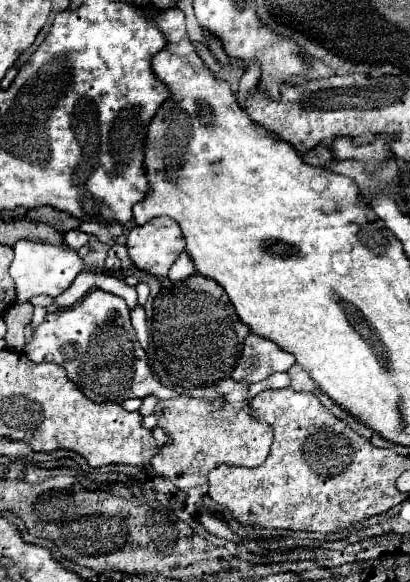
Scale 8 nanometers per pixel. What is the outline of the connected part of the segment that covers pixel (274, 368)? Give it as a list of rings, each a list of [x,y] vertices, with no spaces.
[[[249,334],[243,346],[243,354],[233,372],[233,380],[259,382],[275,372],[287,372],[291,368],[291,354],[283,352],[271,340],[263,340]]]

